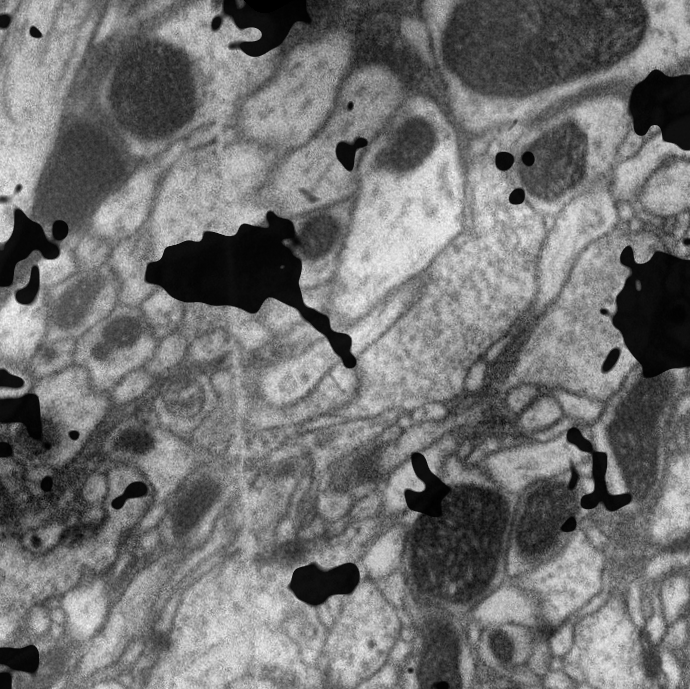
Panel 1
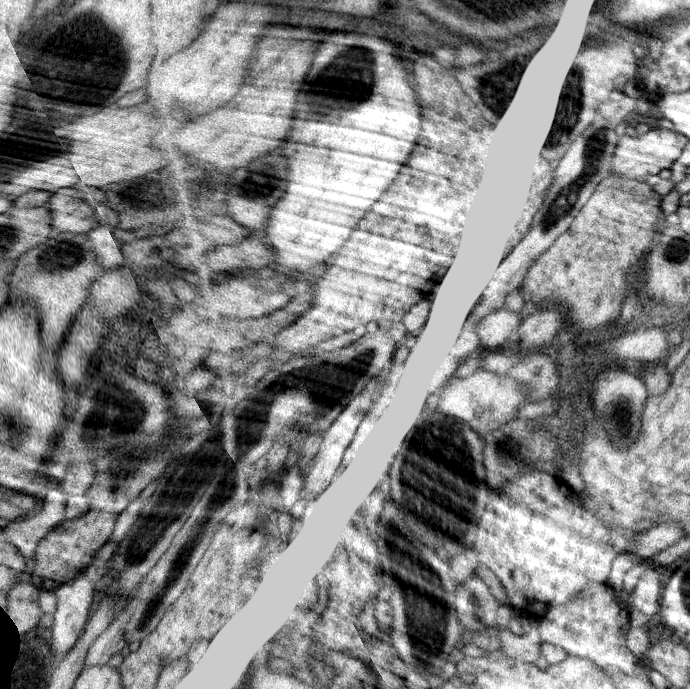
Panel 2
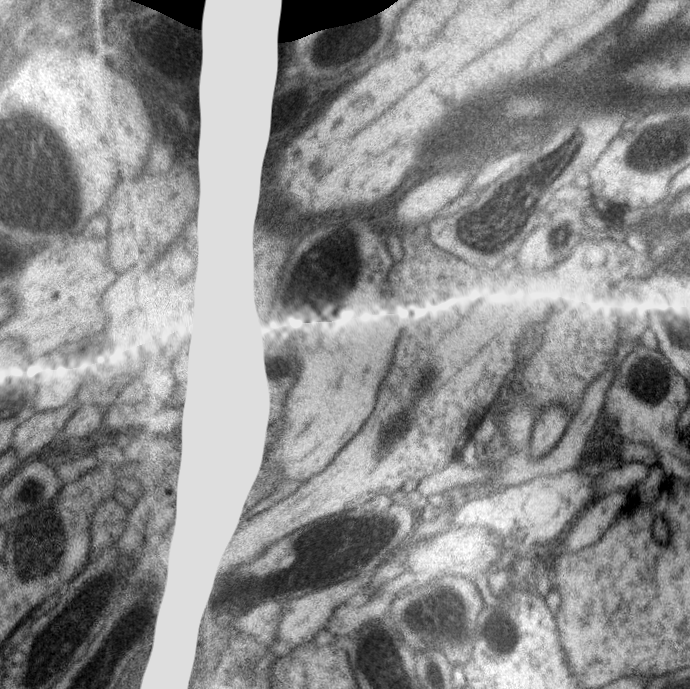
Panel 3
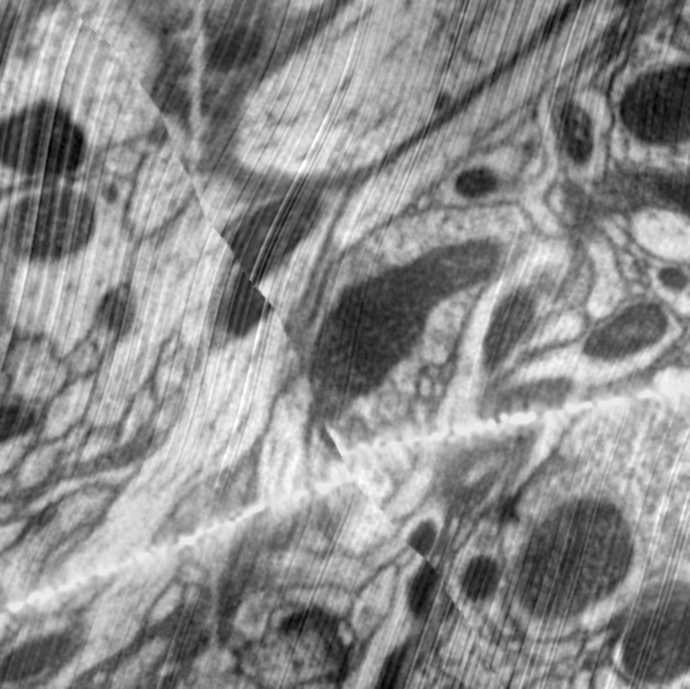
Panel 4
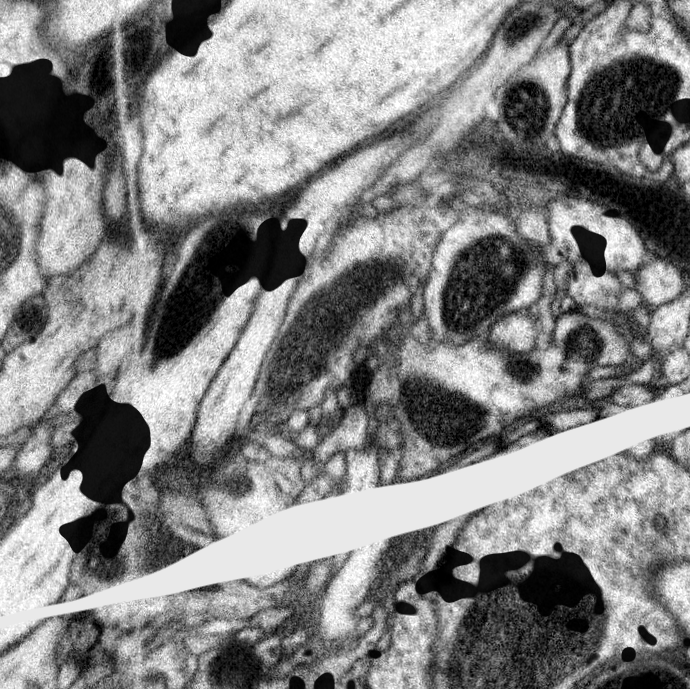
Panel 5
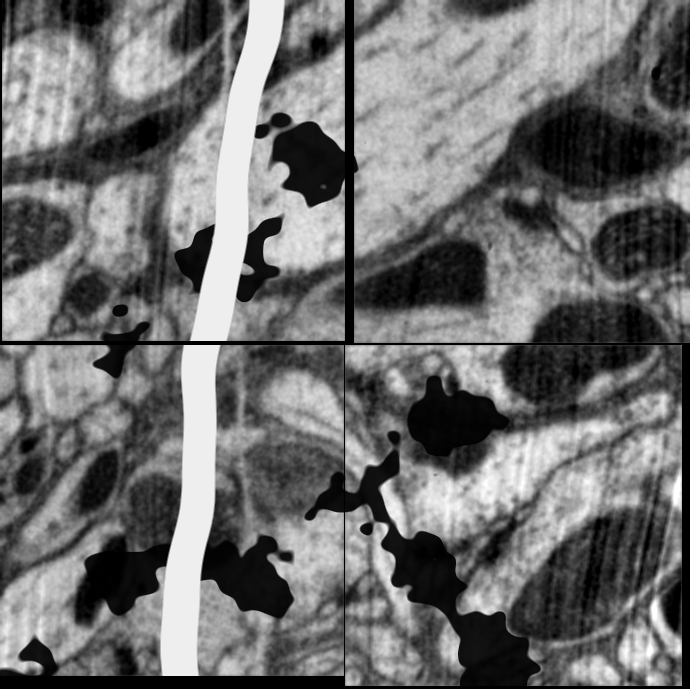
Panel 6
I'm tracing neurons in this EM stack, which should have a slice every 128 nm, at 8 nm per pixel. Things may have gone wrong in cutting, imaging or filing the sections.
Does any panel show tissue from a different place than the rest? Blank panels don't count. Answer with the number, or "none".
none

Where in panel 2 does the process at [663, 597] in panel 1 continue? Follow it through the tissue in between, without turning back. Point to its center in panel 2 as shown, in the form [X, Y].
[648, 594]

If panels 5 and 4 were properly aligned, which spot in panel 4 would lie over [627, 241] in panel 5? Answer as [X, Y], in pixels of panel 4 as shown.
[687, 228]

